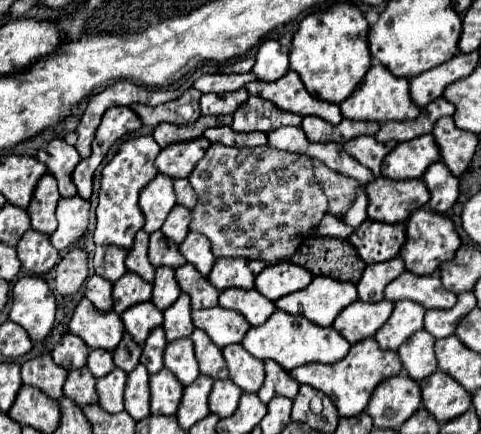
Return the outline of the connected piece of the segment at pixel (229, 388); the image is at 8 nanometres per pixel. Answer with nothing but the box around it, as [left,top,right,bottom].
[209,380,241,418]

